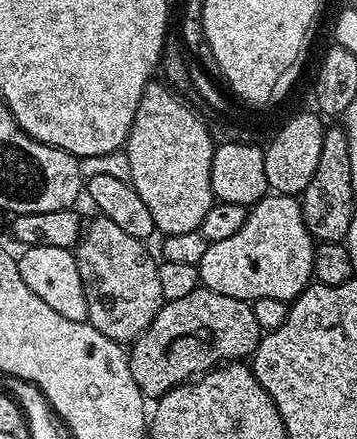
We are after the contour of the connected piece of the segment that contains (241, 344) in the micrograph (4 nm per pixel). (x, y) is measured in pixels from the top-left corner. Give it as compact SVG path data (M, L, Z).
M198 287L191 295L183 295L183 299L162 304L153 322L128 350L129 370L146 398L156 399L168 389L184 385L211 369L252 358L262 336L263 330L255 323L255 311L250 302Z

